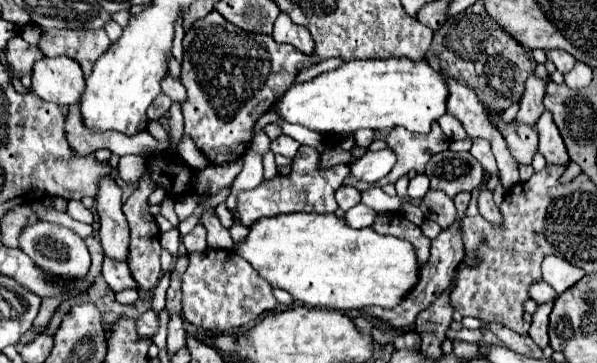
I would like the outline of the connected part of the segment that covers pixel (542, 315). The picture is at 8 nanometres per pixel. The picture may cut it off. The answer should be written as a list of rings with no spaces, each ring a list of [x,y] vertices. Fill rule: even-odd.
[[[554,301],[538,305],[538,309],[532,315],[532,327],[530,327],[530,337],[538,347],[548,345],[548,315],[552,311]]]

